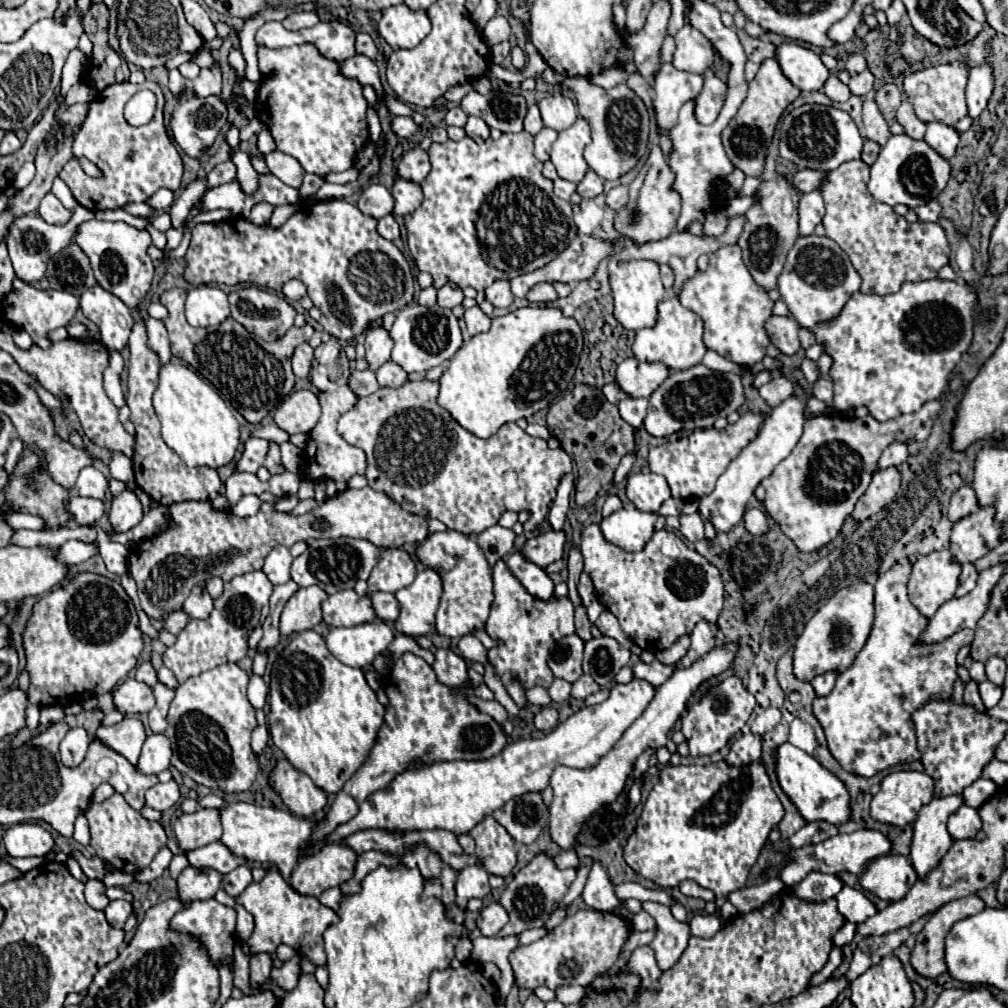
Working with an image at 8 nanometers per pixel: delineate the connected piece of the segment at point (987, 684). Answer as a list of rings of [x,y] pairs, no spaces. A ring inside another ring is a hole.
[[[983,681],[979,685],[979,695],[983,699],[983,705],[989,709],[989,707],[995,707],[999,703],[999,699],[1003,695],[1003,689],[997,687],[997,685],[993,685],[991,681]]]

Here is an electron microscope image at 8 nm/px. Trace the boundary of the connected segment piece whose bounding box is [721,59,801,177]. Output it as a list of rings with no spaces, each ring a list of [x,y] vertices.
[[[767,59],[761,63],[755,79],[749,83],[749,93],[747,93],[743,105],[739,107],[737,115],[729,121],[729,125],[721,133],[725,153],[727,153],[729,161],[733,163],[733,167],[741,169],[745,175],[761,177],[767,149],[771,145],[777,121],[781,119],[787,105],[799,97],[799,93],[801,91],[795,89],[795,85],[791,85],[791,81],[787,81],[787,77],[779,69],[779,63],[775,59]]]

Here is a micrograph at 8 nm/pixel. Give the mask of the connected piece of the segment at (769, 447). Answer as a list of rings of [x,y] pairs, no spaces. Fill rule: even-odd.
[[[791,395],[781,405],[771,409],[771,413],[763,421],[763,427],[761,427],[759,435],[729,463],[727,471],[717,479],[715,489],[707,497],[701,499],[699,511],[715,527],[715,531],[727,533],[743,519],[747,501],[751,499],[755,487],[765,477],[769,477],[771,471],[775,469],[775,465],[779,461],[783,461],[791,453],[791,449],[797,445],[797,441],[799,441],[799,437],[803,433],[803,423],[805,423],[803,407],[805,407],[803,401],[799,401],[795,395]]]

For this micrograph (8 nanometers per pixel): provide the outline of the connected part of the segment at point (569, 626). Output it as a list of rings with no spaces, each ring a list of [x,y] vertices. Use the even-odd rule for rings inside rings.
[[[499,559],[493,567],[493,581],[495,581],[495,599],[491,603],[489,617],[485,621],[485,631],[491,639],[501,643],[487,651],[487,659],[493,665],[497,677],[505,685],[511,699],[519,707],[527,707],[525,691],[535,685],[549,687],[555,679],[547,665],[547,655],[555,641],[575,633],[573,603],[569,601],[569,597],[551,597],[547,601],[533,597],[523,587],[523,583],[509,571],[503,559]]]

